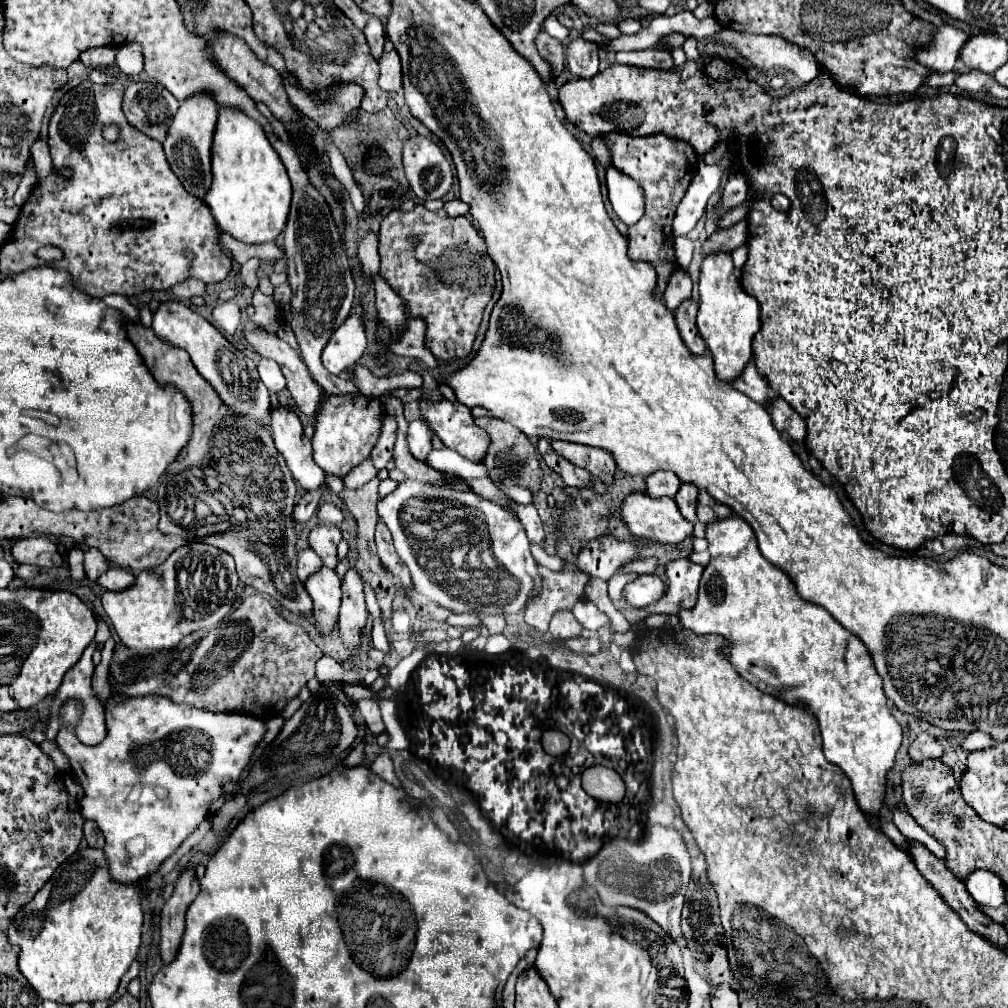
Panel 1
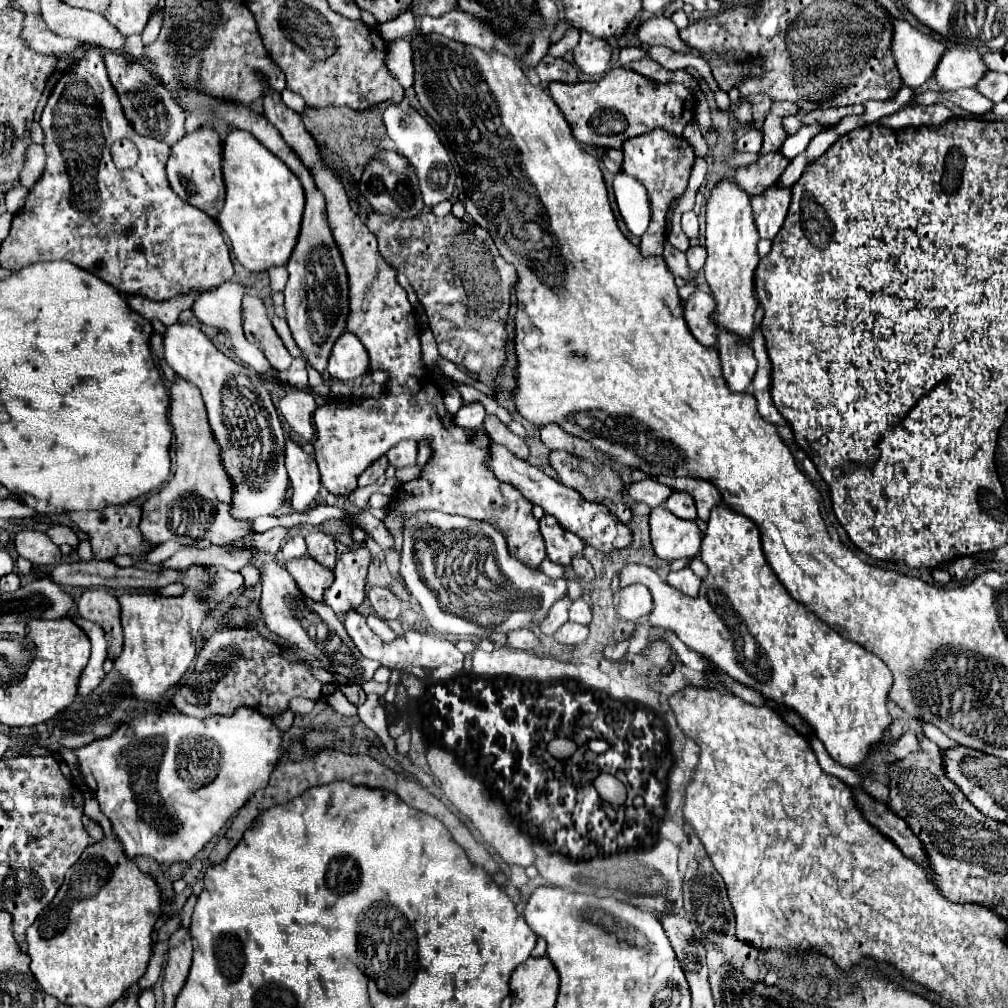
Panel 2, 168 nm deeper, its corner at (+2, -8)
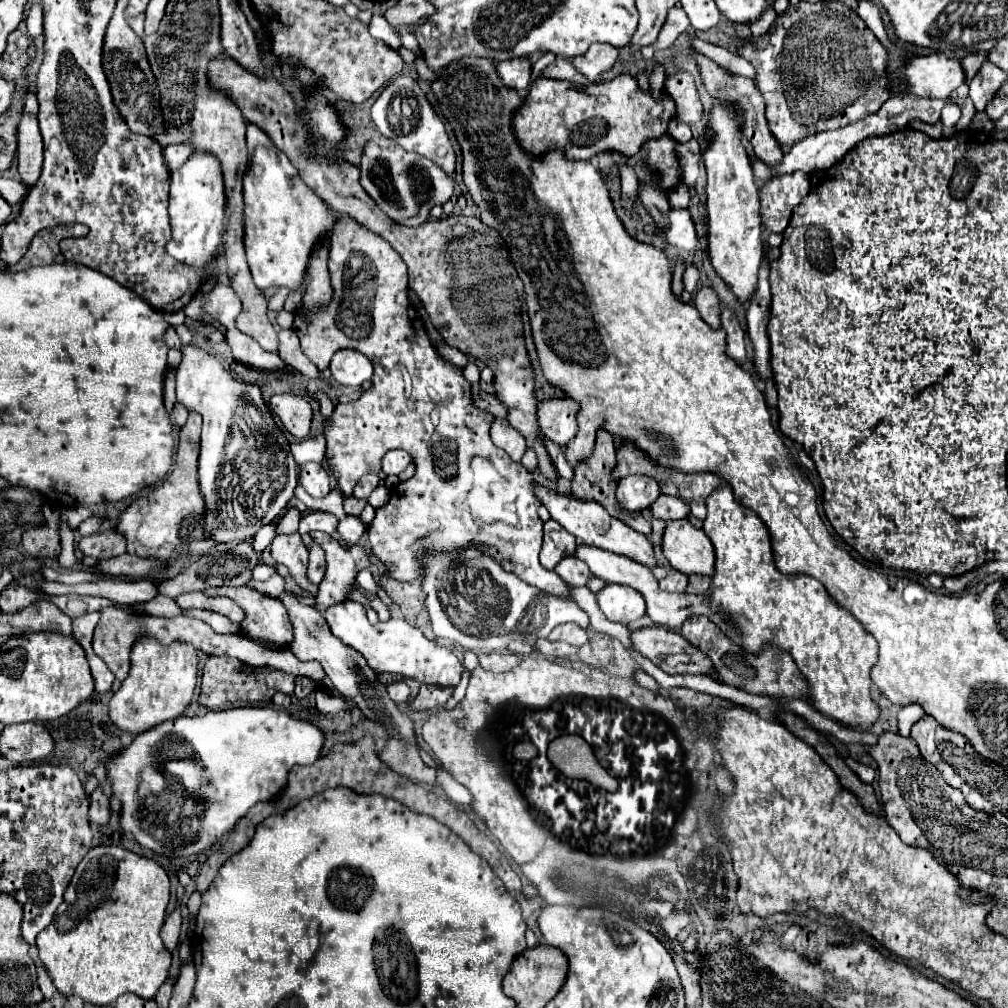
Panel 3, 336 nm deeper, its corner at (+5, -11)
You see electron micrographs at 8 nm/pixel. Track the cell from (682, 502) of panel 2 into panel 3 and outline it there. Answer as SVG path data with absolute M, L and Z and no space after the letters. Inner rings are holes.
M660 495L652 505L650 505L650 511L656 519L664 519L664 521L674 521L674 519L684 519L688 517L690 509L680 501L680 499L674 499L670 495Z

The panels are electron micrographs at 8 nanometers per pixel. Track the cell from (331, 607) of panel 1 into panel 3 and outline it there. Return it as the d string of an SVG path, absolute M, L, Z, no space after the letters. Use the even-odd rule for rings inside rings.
M290 533L290 535L276 535L270 547L272 559L286 565L290 569L290 575L296 579L296 583L306 589L308 593L316 593L318 587L312 585L306 579L306 563L308 563L308 551L302 543L300 533Z

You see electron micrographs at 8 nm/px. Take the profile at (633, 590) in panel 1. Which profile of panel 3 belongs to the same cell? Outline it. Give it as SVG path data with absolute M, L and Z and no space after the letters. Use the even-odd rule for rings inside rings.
M606 585L596 595L596 601L608 621L616 621L622 625L628 625L646 615L646 603L642 595L626 585Z

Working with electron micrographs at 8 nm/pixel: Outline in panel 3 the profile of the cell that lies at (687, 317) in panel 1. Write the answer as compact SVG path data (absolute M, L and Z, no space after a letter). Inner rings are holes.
M700 287L694 303L696 303L696 309L702 315L702 319L710 327L718 329L720 327L720 299L718 299L716 291L710 289L710 287Z

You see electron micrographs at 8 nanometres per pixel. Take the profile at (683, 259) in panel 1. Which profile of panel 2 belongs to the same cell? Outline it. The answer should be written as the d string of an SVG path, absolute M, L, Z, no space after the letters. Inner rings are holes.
M701 244L691 246L691 248L687 250L687 260L689 260L689 266L691 266L691 270L693 270L695 274L703 268L703 264L705 264L705 256L707 256L707 252L705 252L705 248L703 248Z

